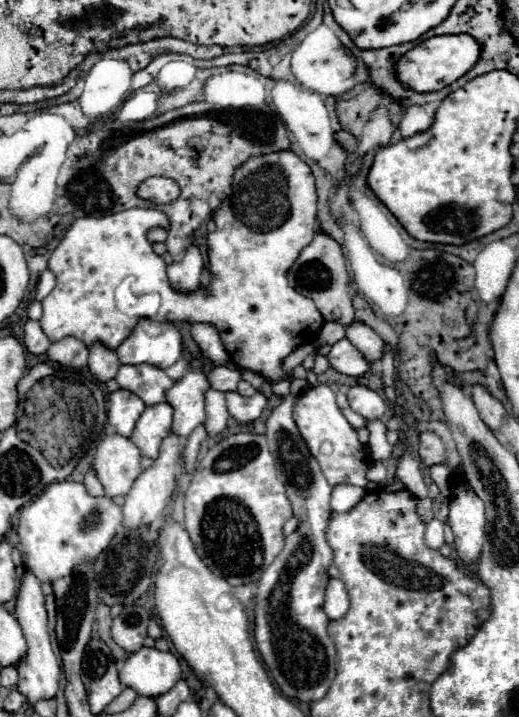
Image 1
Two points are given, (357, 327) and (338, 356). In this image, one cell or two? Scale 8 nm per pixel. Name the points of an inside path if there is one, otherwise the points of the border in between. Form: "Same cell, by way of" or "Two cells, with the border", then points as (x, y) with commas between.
Two cells, with the border (346, 337), (357, 348), (357, 351), (360, 351), (361, 355), (364, 355), (364, 358), (375, 367)

